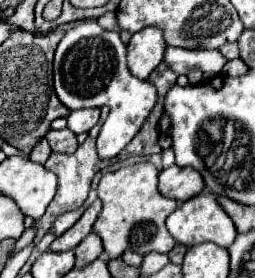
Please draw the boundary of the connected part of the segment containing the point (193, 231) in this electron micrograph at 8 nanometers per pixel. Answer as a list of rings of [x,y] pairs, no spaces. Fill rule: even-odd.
[[[201,192],[199,196],[183,202],[173,214],[169,214],[167,230],[179,244],[185,244],[185,246],[193,246],[199,242],[215,242],[221,248],[229,248],[237,236],[233,220],[217,204],[217,198],[211,192]]]

